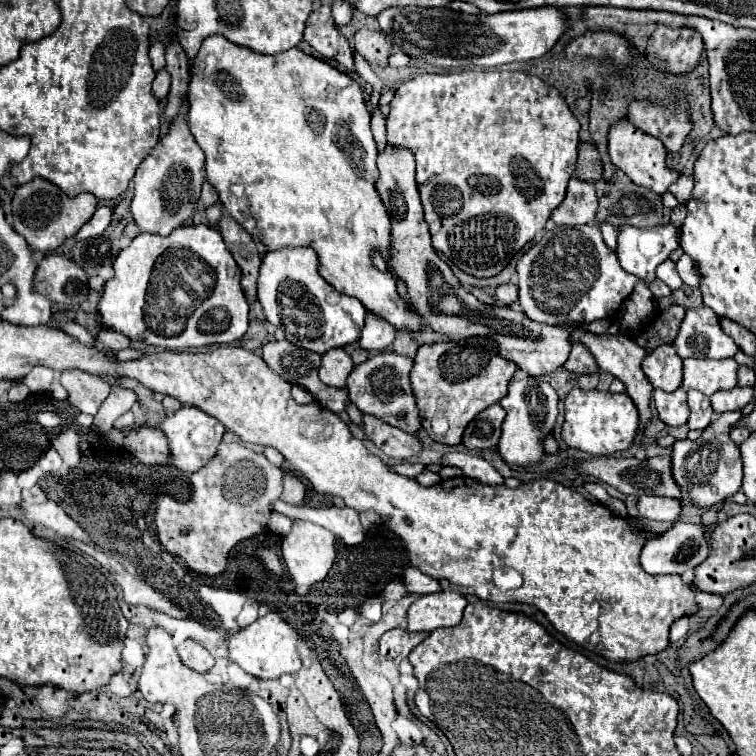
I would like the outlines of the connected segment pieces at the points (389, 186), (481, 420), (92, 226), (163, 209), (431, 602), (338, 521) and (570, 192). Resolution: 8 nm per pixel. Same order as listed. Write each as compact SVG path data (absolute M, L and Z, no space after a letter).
M387 144L385 150L377 156L377 168L379 178L375 182L375 188L391 218L393 256L389 260L383 260L377 254L373 256L373 262L377 268L391 268L399 278L407 282L411 306L417 310L417 314L421 314L423 322L451 340L491 338L491 342L495 342L497 354L505 360L511 360L519 370L525 370L529 376L541 376L561 368L571 350L569 328L537 324L529 320L523 310L515 310L513 306L489 306L479 302L475 296L463 290L451 268L437 256L431 246L427 222L423 220L423 206L415 182L413 152L409 148L395 148Z
M493 404L479 412L463 432L463 446L469 450L489 450L495 448L501 434L501 424L505 420L505 410Z
M99 204L97 212L93 214L93 218L73 236L73 242L77 240L85 240L85 238L91 238L91 236L99 236L107 226L109 226L109 220L111 220L111 214L113 214L113 208L111 206L103 206Z
M183 104L179 108L179 114L169 126L169 132L143 158L133 178L135 196L131 202L131 214L141 232L167 236L171 230L183 226L197 208L201 186L205 180L205 154L189 132L187 108L189 104Z
M439 592L419 596L407 610L407 630L417 632L419 628L449 628L457 626L463 618L465 598L457 592Z
M277 500L273 504L273 510L283 512L285 516L301 518L315 522L327 530L331 530L337 538L341 538L347 546L357 546L365 538L365 528L359 522L359 514L353 508L339 508L339 506L329 506L329 508L309 508L309 506L293 506L285 504L283 500Z
M573 176L567 186L567 196L553 210L551 220L557 226L591 224L595 218L595 212L597 212L597 194L593 190L593 184Z

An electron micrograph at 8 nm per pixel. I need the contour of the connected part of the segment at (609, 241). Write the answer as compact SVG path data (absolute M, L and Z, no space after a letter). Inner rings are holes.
M601 224L601 234L603 234L603 242L609 250L617 248L617 230L613 230L613 226L609 224Z

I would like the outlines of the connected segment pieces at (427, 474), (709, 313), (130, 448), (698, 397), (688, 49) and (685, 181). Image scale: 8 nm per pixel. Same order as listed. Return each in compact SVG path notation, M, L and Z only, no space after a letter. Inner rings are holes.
M423 470L415 476L415 482L419 482L421 486L435 486L437 482L441 482L441 476L431 472L431 470Z
M707 306L687 310L675 346L681 358L723 360L733 358L739 350L737 344L721 330L715 312Z
M141 426L137 430L131 430L125 436L123 448L147 466L163 466L163 464L167 464L165 458L169 458L167 456L169 454L167 438L155 426Z
M687 390L687 398L689 398L689 408L691 408L691 416L687 420L687 426L691 430L707 428L709 422L713 420L713 416L715 416L709 396L705 396L697 390Z
M657 26L647 42L645 56L663 74L683 76L691 72L703 54L701 36L695 30L669 30Z
M681 174L681 176L667 188L667 192L671 192L681 204L685 204L685 202L689 200L691 190L693 190L693 178L691 178L691 176L685 176L685 174Z

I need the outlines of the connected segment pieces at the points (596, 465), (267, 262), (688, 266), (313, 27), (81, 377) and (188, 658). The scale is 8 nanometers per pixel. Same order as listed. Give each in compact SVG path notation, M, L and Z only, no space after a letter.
M599 456L587 462L571 462L571 466L579 468L583 474L595 476L613 488L617 488L623 494L633 494L633 496L667 496L675 500L683 500L681 488L673 480L671 472L671 456L655 456L655 458L621 458L621 456Z
M283 248L277 252L267 252L261 264L259 280L257 280L257 296L263 306L267 322L271 322L275 328L281 328L285 338L301 348L313 350L317 354L325 354L331 348L343 348L347 344L353 344L359 340L363 324L365 324L365 308L357 298L341 296L333 290L317 272L317 254L309 248Z
M681 256L681 260L677 262L677 270L679 270L679 276L683 278L683 282L687 284L687 286L699 286L699 280L701 280L701 276L699 276L699 270L697 270L697 264L689 258L689 256Z
M323 4L319 10L311 12L305 28L305 40L329 62L337 64L339 68L345 68L349 74L353 74L355 62L353 62L353 52L347 42L347 38L337 30L333 16L331 16L331 6Z
M71 370L61 374L61 384L69 394L69 404L75 406L79 412L95 416L103 400L109 396L111 386L91 374L85 374L81 370Z
M185 640L183 644L177 646L177 652L179 652L179 658L185 666L189 666L191 670L203 674L203 672L209 672L213 668L213 656L195 640Z

